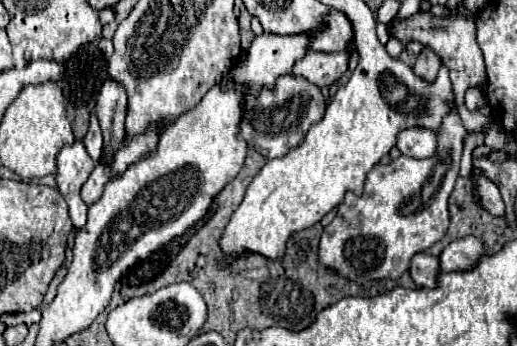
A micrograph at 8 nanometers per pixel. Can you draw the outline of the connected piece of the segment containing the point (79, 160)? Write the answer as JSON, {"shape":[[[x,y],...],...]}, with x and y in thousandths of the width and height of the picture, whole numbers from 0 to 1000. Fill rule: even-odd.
{"shape":[[[147,408],[143,419],[120,425],[120,436],[108,454],[108,477],[112,477],[112,500],[108,500],[112,546],[132,587],[139,645],[151,662],[166,645],[166,610],[170,610],[170,598],[155,575],[155,546],[174,512],[186,471],[166,448],[159,408]]]}

